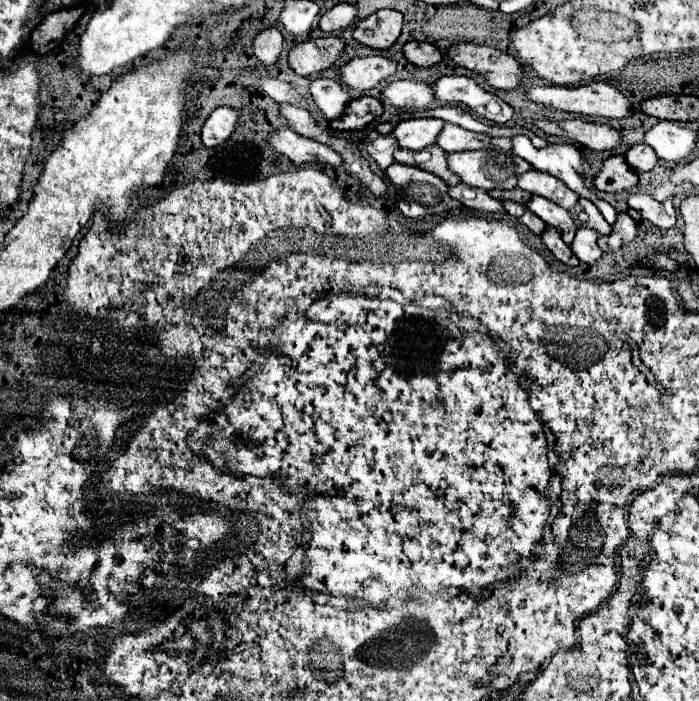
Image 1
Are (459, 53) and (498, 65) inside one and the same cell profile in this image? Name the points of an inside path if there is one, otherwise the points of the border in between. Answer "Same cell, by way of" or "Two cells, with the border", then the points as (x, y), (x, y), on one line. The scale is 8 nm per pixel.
Same cell, by way of (479, 61)

